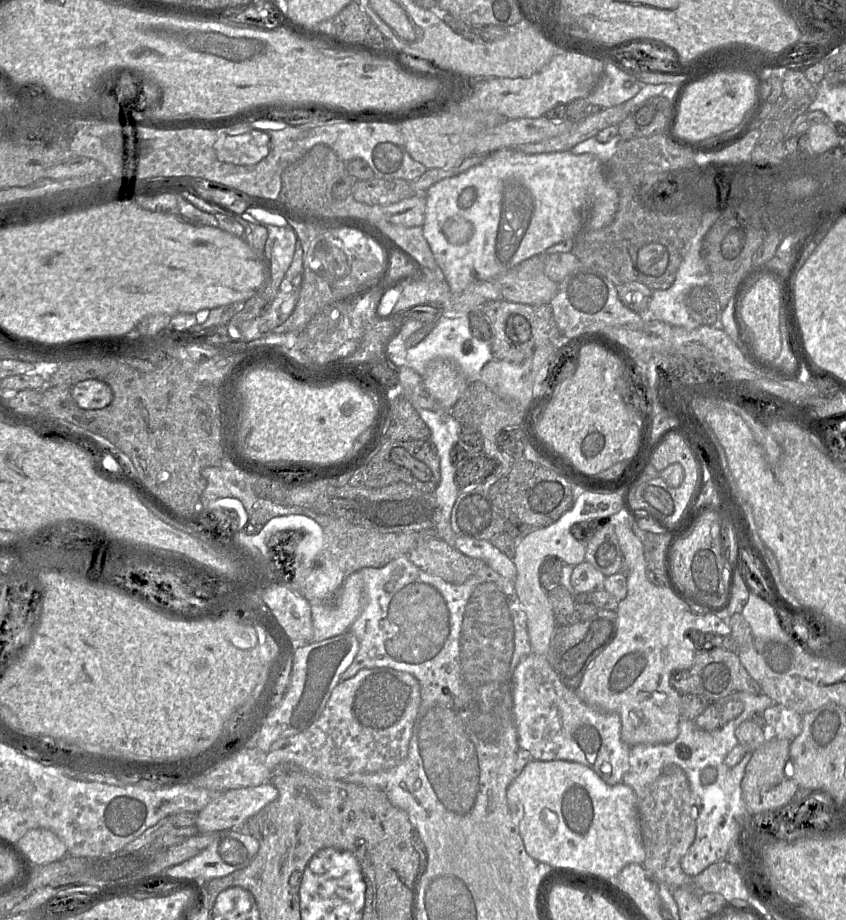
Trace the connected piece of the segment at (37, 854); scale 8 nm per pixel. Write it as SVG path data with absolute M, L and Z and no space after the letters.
M34 828L17 843L33 866L55 862L68 854L65 843L51 830Z

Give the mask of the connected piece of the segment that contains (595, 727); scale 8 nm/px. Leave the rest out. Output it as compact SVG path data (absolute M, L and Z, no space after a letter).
M530 653L512 677L512 714L518 742L535 760L566 760L591 768L605 783L616 785L629 770L630 747L621 739L621 719L584 703L566 687L546 655Z

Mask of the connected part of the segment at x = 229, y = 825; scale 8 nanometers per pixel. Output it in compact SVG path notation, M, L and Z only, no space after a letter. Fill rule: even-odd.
M272 783L220 793L197 813L199 834L241 830L250 817L278 797Z

